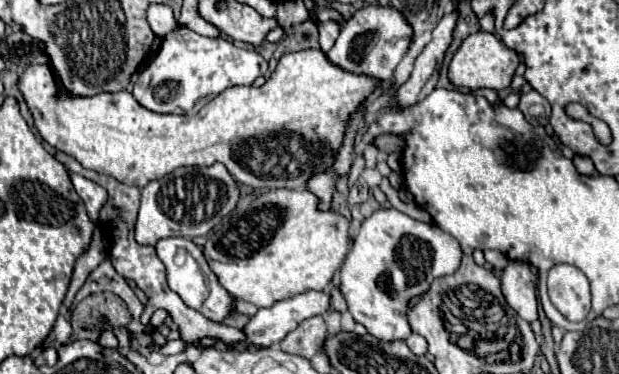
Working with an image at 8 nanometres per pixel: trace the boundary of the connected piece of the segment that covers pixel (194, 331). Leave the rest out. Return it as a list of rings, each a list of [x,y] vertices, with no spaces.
[[[57,151],[55,153],[55,159],[61,161],[65,165],[65,169],[69,173],[77,173],[77,175],[83,175],[85,179],[89,181],[95,181],[97,185],[101,185],[103,189],[107,189],[107,201],[103,205],[103,209],[99,211],[99,227],[103,229],[105,237],[109,239],[109,251],[107,251],[107,257],[109,261],[113,263],[113,267],[117,269],[117,273],[121,273],[123,277],[127,277],[129,281],[133,281],[147,297],[147,305],[141,313],[141,321],[143,325],[147,325],[151,313],[155,313],[157,309],[165,309],[173,321],[179,325],[179,331],[181,331],[181,339],[187,339],[187,343],[191,343],[191,339],[199,339],[199,335],[219,335],[219,339],[239,339],[239,329],[233,329],[233,327],[225,327],[221,323],[215,323],[211,319],[207,319],[205,315],[201,315],[199,311],[195,309],[189,309],[183,299],[169,289],[167,285],[167,279],[165,279],[165,267],[161,263],[161,259],[157,257],[155,253],[155,247],[153,245],[139,245],[133,237],[133,229],[135,229],[135,219],[137,219],[137,211],[139,211],[139,201],[141,201],[141,193],[137,187],[131,187],[131,185],[123,185],[119,183],[117,179],[111,179],[109,175],[101,175],[97,171],[91,171],[91,169],[85,169],[79,161],[71,159],[69,155]]]

